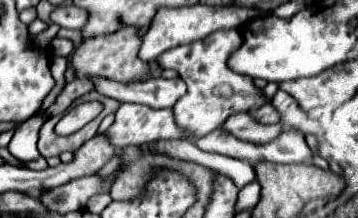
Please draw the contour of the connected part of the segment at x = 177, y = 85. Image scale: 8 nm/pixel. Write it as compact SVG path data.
M90 77L94 89L100 95L112 97L120 103L140 103L152 109L174 107L174 103L186 93L186 83L182 79L150 79L138 83L120 83L104 77Z

